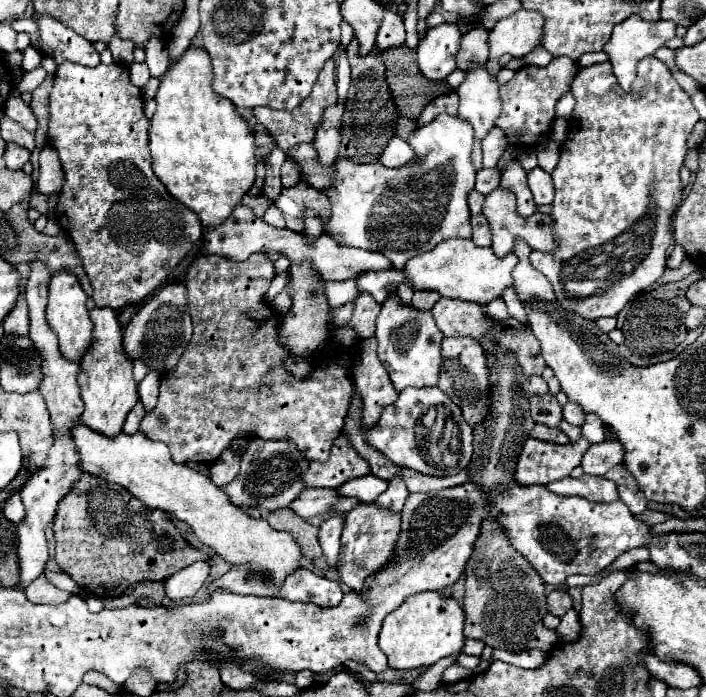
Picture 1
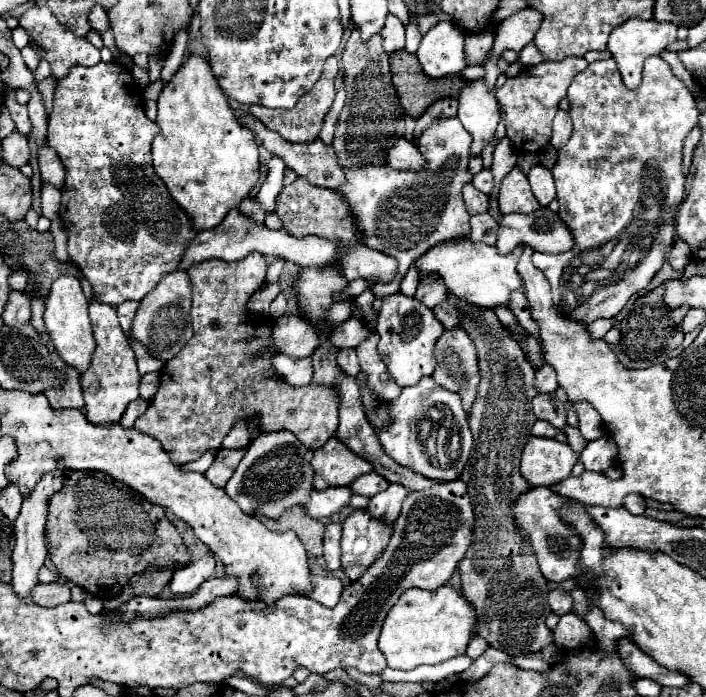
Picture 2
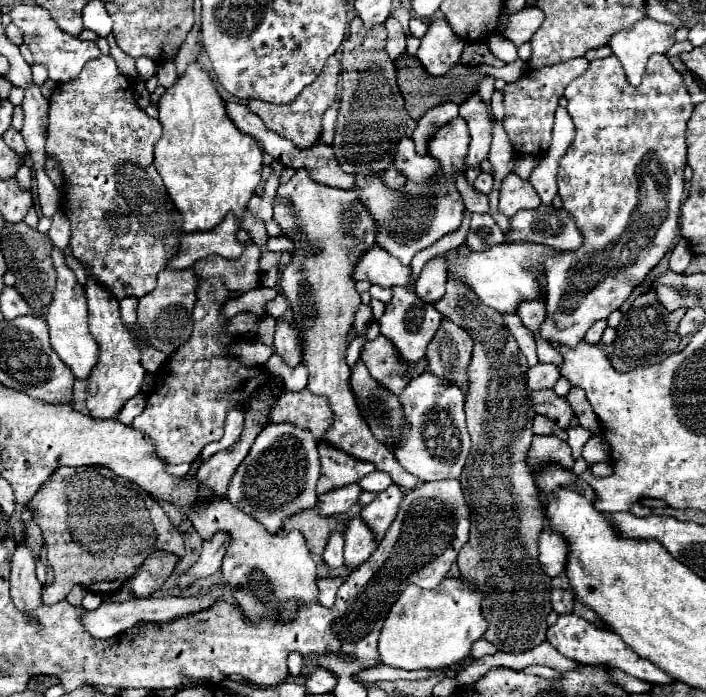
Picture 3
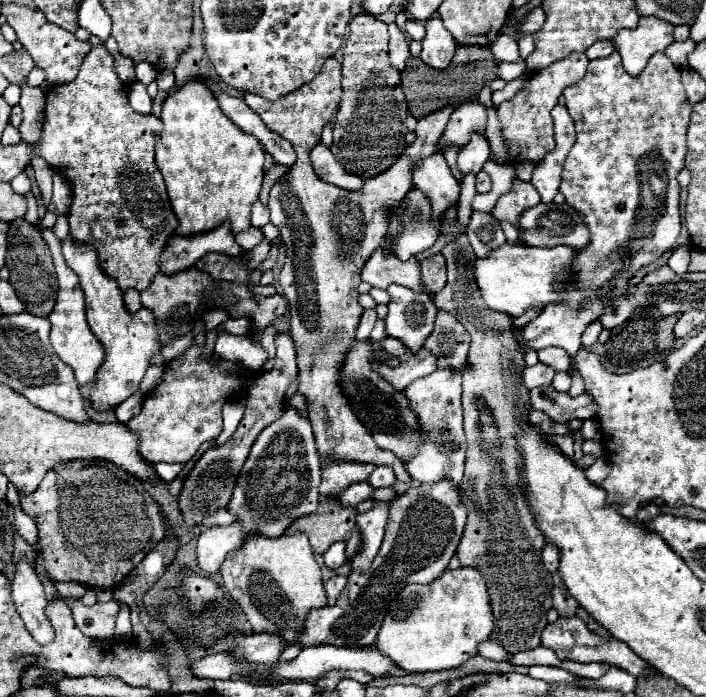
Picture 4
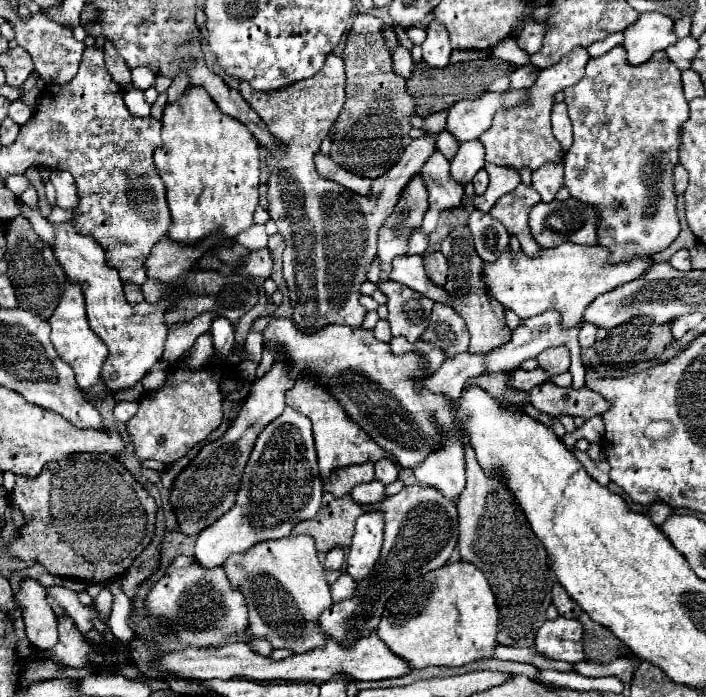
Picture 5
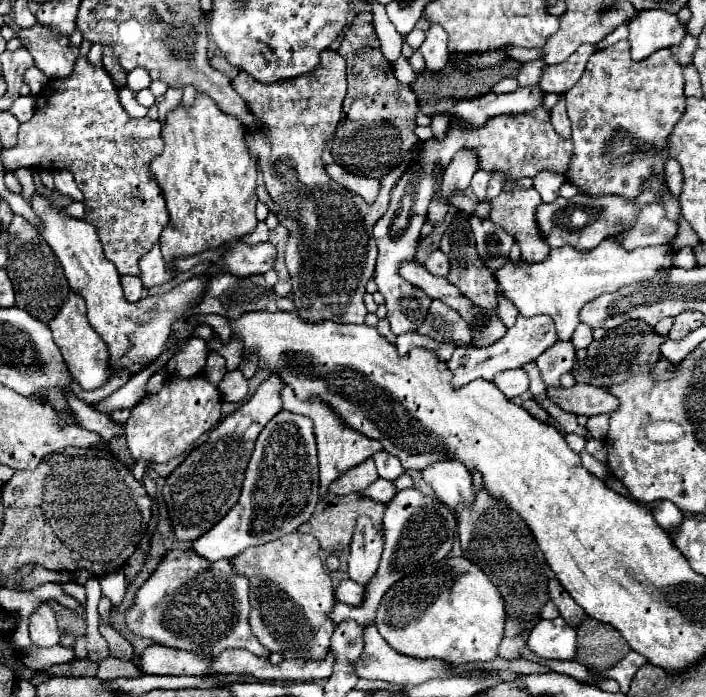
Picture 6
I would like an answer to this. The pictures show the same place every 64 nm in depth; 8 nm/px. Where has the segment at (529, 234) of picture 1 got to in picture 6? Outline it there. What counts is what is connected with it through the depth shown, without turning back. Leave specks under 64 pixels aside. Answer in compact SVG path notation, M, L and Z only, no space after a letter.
M650 184L642 186L642 192L638 194L638 198L628 200L620 194L602 194L602 196L588 196L588 194L578 194L570 200L566 198L558 198L552 204L540 204L538 208L538 224L542 230L542 236L546 236L550 248L560 248L560 246L574 246L578 250L592 250L596 248L604 238L608 236L616 236L616 232L628 230L636 218L638 212L650 204L650 202L660 202L666 210L666 216L674 222L680 222L680 202L678 196L674 196L668 188L664 188L662 192L656 192L650 188Z

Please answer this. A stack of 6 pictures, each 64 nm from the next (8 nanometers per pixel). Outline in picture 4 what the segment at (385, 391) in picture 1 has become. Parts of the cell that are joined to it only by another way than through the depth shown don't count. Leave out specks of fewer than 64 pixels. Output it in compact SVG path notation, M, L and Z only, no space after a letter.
M384 338L382 342L376 342L378 348L384 348L390 356L402 360L402 364L398 368L388 368L382 366L382 376L386 380L392 380L392 384L396 384L400 390L406 388L408 384L412 384L416 378L428 376L436 370L436 356L432 356L428 352L428 348L420 348L418 354L414 354L410 348L404 348L402 342L394 340L394 338Z

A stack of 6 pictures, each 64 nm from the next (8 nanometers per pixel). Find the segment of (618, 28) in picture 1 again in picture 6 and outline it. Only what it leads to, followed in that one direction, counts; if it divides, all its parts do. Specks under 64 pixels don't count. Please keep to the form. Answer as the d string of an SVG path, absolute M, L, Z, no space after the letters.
M642 10L628 24L632 60L644 60L660 48L680 44L686 36L684 22L666 10Z

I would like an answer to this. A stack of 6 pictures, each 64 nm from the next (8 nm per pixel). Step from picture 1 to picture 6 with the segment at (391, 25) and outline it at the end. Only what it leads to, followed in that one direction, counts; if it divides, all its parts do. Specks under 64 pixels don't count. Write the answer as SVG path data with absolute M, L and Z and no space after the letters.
M400 56L396 62L394 62L394 74L396 74L396 80L404 86L412 86L414 80L416 80L416 72L412 70L412 66L408 64L408 60L404 56Z

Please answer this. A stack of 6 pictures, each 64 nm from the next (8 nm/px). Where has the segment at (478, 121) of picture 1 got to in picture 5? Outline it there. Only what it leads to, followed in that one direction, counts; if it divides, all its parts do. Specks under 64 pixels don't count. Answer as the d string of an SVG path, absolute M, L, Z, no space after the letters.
M478 140L462 142L456 156L450 160L450 176L466 186L474 174L484 166L484 150L480 148Z

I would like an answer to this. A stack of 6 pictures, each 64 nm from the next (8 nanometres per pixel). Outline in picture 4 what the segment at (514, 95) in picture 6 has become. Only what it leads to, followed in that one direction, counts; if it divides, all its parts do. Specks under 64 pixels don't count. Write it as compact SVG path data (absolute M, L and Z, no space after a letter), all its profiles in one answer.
M470 100L464 104L458 104L448 120L448 126L444 130L444 136L440 140L440 152L448 144L464 146L472 134L484 134L488 122L486 106L478 100Z

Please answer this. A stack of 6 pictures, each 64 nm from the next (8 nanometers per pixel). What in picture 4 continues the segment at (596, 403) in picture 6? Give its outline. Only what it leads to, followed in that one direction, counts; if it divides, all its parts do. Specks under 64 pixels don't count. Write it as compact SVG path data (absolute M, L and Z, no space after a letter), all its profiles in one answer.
M552 386L530 390L530 404L536 410L546 412L556 422L570 422L572 418L594 418L598 414L598 404L590 394L570 396L568 392L558 392Z

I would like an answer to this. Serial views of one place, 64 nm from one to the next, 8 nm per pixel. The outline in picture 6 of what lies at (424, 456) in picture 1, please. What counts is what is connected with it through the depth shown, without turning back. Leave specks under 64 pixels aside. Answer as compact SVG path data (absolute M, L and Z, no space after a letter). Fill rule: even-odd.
M518 316L516 324L512 328L508 328L506 334L492 346L478 348L478 346L470 344L466 348L456 348L448 366L452 366L456 386L468 384L470 380L476 380L476 378L492 380L502 370L522 368L526 363L535 361L554 342L556 342L556 330L554 330L554 322L548 316L536 316L536 318ZM442 460L442 464L432 464L432 468L422 472L422 478L450 510L456 510L458 506L472 506L476 500L472 476L464 464L458 464L458 460Z

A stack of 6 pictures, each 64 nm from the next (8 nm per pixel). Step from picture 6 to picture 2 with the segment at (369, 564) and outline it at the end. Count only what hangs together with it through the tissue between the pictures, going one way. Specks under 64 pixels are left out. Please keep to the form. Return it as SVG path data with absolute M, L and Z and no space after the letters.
M390 484L388 490L370 498L370 504L366 510L370 512L372 518L392 526L400 514L400 506L406 496L408 496L408 490L404 490L400 484Z

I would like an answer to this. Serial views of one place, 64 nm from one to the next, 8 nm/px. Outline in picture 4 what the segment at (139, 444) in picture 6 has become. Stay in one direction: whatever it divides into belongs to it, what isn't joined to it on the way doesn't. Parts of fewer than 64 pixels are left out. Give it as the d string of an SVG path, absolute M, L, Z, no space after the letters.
M200 322L196 324L194 334L194 344L176 360L166 362L162 384L146 396L142 412L126 424L134 434L138 434L140 454L148 462L188 462L202 442L212 440L222 432L224 402L230 396L240 394L250 379L245 369L236 363L218 356L202 356L206 332Z

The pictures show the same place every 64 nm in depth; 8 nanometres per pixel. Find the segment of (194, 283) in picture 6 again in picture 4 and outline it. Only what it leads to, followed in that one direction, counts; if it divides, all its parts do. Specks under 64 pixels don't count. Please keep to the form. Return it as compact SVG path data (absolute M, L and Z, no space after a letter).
M68 236L66 240L62 240L62 254L68 268L80 278L80 286L86 296L88 326L106 350L104 364L100 366L94 380L94 390L90 392L92 408L96 410L116 408L120 402L124 402L128 396L132 396L138 390L138 384L146 368L150 366L152 358L162 350L160 334L156 328L156 316L148 308L140 308L134 314L124 306L124 296L122 290L116 286L116 278L102 272L98 252L92 244L84 244L84 242L76 244L76 240Z

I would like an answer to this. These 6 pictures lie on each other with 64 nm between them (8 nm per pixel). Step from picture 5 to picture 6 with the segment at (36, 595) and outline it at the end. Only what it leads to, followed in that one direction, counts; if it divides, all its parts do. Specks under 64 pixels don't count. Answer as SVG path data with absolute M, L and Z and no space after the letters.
M46 602L40 604L38 610L30 616L30 638L32 638L32 644L42 648L50 648L60 642L54 612Z

